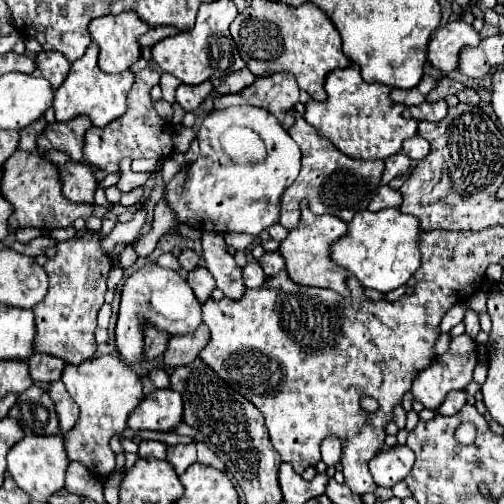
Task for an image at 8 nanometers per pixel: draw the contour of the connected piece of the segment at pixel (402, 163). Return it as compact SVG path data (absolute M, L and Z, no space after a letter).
M396 153L394 157L386 159L386 169L382 175L382 185L388 185L394 177L404 175L410 169L410 159L404 153Z

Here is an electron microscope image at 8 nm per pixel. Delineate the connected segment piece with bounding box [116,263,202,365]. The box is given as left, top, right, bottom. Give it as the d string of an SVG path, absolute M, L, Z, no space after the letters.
M156 263L144 265L124 281L116 323L116 349L126 365L138 363L144 357L144 335L140 331L140 323L144 321L154 323L172 335L192 333L202 323L202 311L196 295L188 287L188 281L176 271L158 267Z

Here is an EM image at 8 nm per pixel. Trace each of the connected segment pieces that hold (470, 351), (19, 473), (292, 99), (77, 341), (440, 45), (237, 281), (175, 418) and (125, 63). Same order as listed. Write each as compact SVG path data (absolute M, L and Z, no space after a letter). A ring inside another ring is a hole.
M460 335L460 337L454 337L452 343L450 343L450 349L436 357L436 361L424 371L420 373L416 379L414 379L414 385L412 385L412 395L416 401L420 401L426 409L436 409L444 397L454 391L454 389L464 389L470 381L472 381L472 371L474 371L474 381L478 385L484 383L486 379L486 371L488 367L486 365L476 365L476 343L472 341L470 335ZM476 367L476 369L474 369Z
M30 435L20 439L8 453L10 475L34 501L48 501L50 495L64 487L64 473L68 463L70 461L64 449L62 435Z
M274 73L268 77L258 77L250 87L240 91L246 105L262 107L272 113L284 129L290 127L290 111L298 103L298 83L290 73Z
M84 233L70 241L58 243L56 249L56 257L44 263L50 277L48 295L32 309L36 317L36 353L54 355L66 363L80 365L82 361L92 359L96 351L96 315L104 305L110 257L102 253L96 233Z
M450 21L434 31L428 45L428 59L442 73L450 73L458 67L458 53L464 45L476 47L480 43L478 33L464 21Z
M202 233L202 249L204 249L204 265L216 279L216 287L228 299L240 299L246 291L242 269L236 265L234 257L226 251L224 237L220 233Z
M156 389L130 413L130 429L174 431L182 423L182 397L174 389Z
M134 13L104 15L90 23L90 35L100 45L98 67L104 73L122 73L140 59L138 37L150 27Z

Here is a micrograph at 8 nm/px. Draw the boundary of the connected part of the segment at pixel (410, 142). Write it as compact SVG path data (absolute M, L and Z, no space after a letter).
M416 135L416 137L410 137L410 139L406 139L406 141L402 143L402 151L404 151L410 159L420 161L420 159L424 159L424 157L430 153L430 143L428 143L424 137Z

